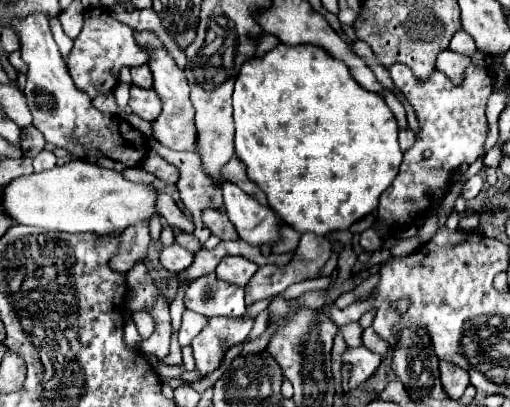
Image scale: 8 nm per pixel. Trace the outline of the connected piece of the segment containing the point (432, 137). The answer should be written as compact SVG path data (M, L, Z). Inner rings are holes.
M394 63L390 75L402 95L410 101L420 123L420 139L410 151L404 153L400 173L394 183L380 197L378 221L384 225L408 225L422 217L426 211L436 207L450 187L450 175L460 163L474 163L486 155L484 141L488 133L486 123L486 101L492 93L492 79L486 69L470 65L466 69L466 79L462 85L452 85L448 77L440 71L432 75L426 83L420 83L406 65ZM424 149L432 151L430 159L424 159Z

